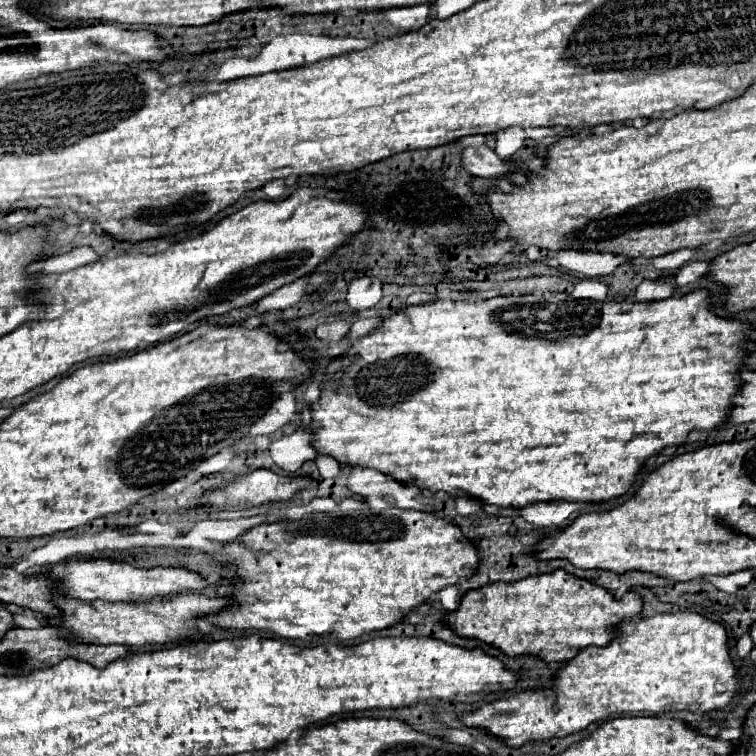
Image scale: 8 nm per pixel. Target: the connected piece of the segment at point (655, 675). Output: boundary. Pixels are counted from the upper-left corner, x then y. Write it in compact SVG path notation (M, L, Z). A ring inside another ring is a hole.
M696 612L658 614L652 618L632 618L618 626L618 636L604 648L588 646L558 672L558 680L552 690L520 692L510 698L502 698L484 704L476 712L460 716L466 726L484 728L490 734L504 738L508 746L522 746L528 740L548 740L554 736L568 736L584 730L594 720L604 720L620 714L634 712L666 712L666 710L688 710L706 714L728 706L740 692L742 678L728 650L728 636L722 624L708 620Z

